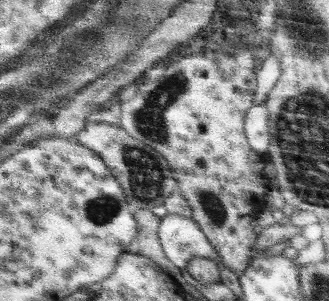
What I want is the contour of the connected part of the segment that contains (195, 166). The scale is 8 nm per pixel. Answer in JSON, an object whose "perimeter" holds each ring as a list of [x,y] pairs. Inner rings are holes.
{"perimeter":[[[225,51],[196,53],[178,61],[166,60],[164,67],[154,72],[156,75],[150,75],[150,81],[138,87],[134,97],[126,97],[120,102],[120,119],[115,121],[124,125],[136,141],[148,141],[152,149],[163,154],[171,163],[179,183],[178,193],[192,209],[191,218],[200,226],[208,242],[222,258],[222,263],[238,277],[246,272],[252,255],[256,253],[259,233],[254,233],[252,219],[264,210],[264,195],[268,191],[268,179],[264,177],[264,154],[254,153],[254,148],[250,149],[250,143],[244,137],[244,111],[251,109],[256,97],[255,72],[240,67],[236,59]]]}

